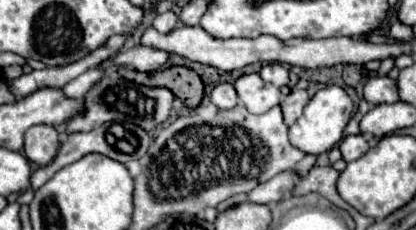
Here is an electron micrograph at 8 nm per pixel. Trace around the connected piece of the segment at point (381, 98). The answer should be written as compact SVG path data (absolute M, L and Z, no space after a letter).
M370 77L364 85L364 99L372 105L378 103L396 103L398 101L398 85L396 79L386 77Z

